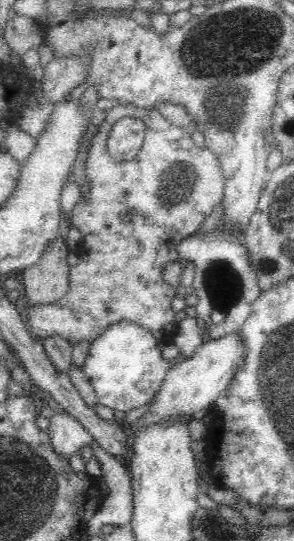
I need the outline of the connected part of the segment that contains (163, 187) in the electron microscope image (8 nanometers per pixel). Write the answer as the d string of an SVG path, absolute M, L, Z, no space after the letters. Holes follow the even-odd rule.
M117 105L113 106L111 109L105 111L106 118L102 124L98 127L93 137L89 139L89 151L87 152L87 159L83 162L85 182L87 182L89 192L87 202L79 202L75 206L73 213L71 214L71 221L75 228L81 233L81 239L83 241L83 248L85 248L85 258L79 259L79 263L69 270L69 280L68 280L68 291L63 298L60 298L58 301L55 301L51 304L42 304L42 305L33 305L27 313L26 324L28 325L29 334L33 335L35 339L42 342L45 337L48 336L61 336L69 340L71 345L75 346L76 344L81 344L82 342L88 342L91 344L93 339L96 339L106 328L109 328L112 324L117 324L119 321L131 321L149 331L155 339L165 338L165 334L173 334L175 328L177 328L178 323L176 322L175 314L171 307L171 300L175 295L175 291L163 281L163 275L161 275L161 270L163 270L163 264L167 262L173 262L173 260L178 260L179 255L175 248L179 246L181 240L194 236L195 233L199 230L201 224L203 224L205 218L209 216L219 204L221 198L223 198L224 192L224 176L221 172L221 167L219 166L218 157L209 149L198 148L194 141L188 134L186 130L173 126L159 114L154 108L143 109L136 108L135 106L122 106ZM125 116L131 116L132 118L139 118L143 120L145 125L145 137L143 145L139 150L139 153L133 158L123 162L115 162L114 159L109 156L106 152L106 141L109 137L111 131L111 125L113 125L117 120L121 120Z

